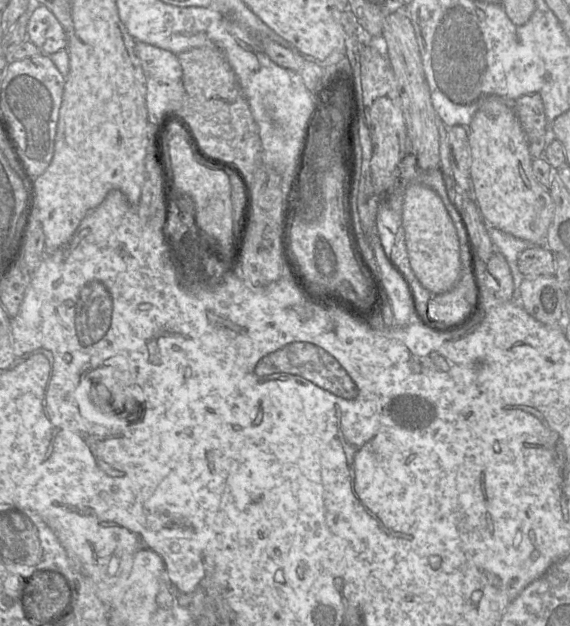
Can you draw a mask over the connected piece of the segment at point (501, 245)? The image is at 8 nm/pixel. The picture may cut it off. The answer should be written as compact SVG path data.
M487 224L488 233L497 251L506 259L514 283L513 297L510 301L522 306L520 285L524 279L533 279L539 275L524 275L518 267L518 257L525 250L534 244L529 241L517 238L511 234L501 231L491 224Z

